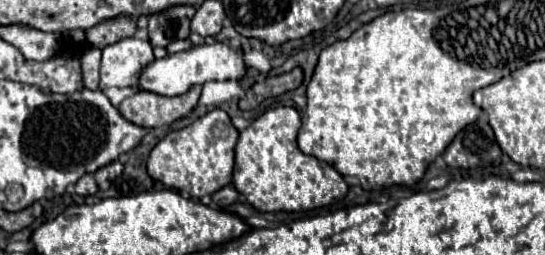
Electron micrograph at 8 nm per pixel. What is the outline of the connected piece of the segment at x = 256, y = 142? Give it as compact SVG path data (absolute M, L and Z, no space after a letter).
M280 106L280 108L272 108L272 110L264 112L246 130L240 132L240 138L238 138L238 144L236 144L234 150L235 166L232 184L260 212L280 212L282 208L286 212L306 212L306 210L312 210L312 208L328 206L334 200L342 200L348 192L348 184L346 184L344 176L340 176L326 162L322 162L314 156L308 156L298 148L296 136L298 136L300 124L302 124L302 120L300 120L300 114L298 114L296 108Z

